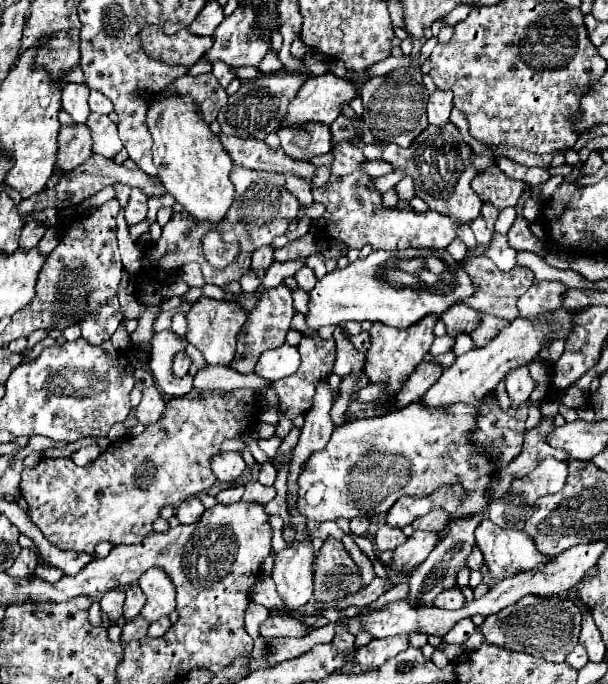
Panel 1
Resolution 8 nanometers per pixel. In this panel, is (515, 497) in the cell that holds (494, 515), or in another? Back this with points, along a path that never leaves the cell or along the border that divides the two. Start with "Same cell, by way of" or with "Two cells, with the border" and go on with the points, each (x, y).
Same cell, by way of (495, 514)

